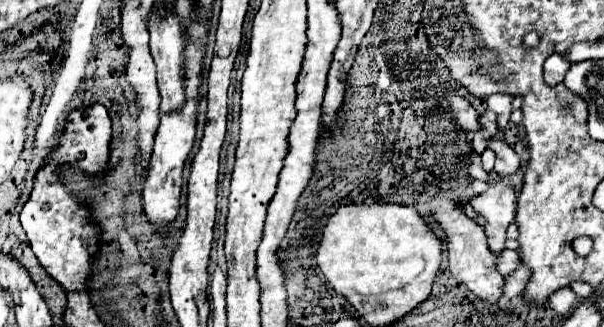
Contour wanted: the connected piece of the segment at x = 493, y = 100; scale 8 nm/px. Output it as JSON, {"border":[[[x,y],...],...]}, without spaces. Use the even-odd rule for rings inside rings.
{"border":[[[492,94],[492,96],[488,98],[490,110],[496,112],[499,131],[503,131],[506,128],[506,124],[510,122],[512,100],[514,100],[514,96],[508,96],[508,94]]]}

